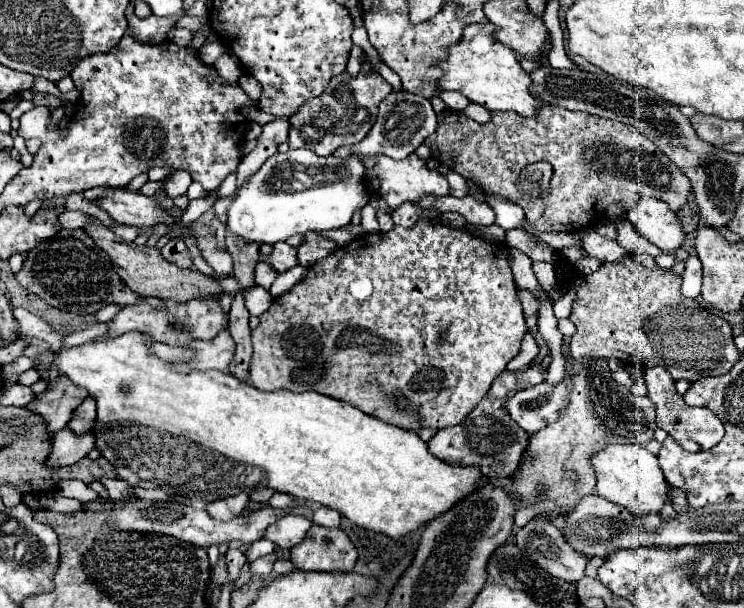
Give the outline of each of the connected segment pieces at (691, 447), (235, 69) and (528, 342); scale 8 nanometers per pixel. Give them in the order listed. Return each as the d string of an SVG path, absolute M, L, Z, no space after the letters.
M655 366L645 372L647 396L657 408L657 426L663 428L669 436L673 436L685 450L703 452L713 448L723 438L723 422L715 418L715 414L707 408L691 408L683 402L683 396L675 390L675 382L671 374L663 366Z
M227 52L213 66L215 66L219 78L223 78L223 82L229 84L229 86L235 86L237 78L243 74L243 70L239 66L239 60L233 54L227 54Z
M529 332L529 334L525 334L525 338L523 338L523 350L521 350L521 354L519 354L517 358L513 358L513 360L507 364L505 370L519 370L519 368L525 368L537 354L539 354L539 346L537 346L535 338L533 338L531 332Z

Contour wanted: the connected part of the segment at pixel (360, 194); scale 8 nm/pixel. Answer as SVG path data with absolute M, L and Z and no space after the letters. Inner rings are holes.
M311 150L275 154L241 186L237 186L227 212L227 230L235 238L257 244L275 244L307 230L335 230L351 222L355 208L369 202L363 184L363 164L355 158L339 160L317 156Z

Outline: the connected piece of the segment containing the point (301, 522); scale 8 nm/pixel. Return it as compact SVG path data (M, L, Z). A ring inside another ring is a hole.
M285 514L267 528L265 538L279 548L293 548L307 536L311 526L313 526L313 520L309 520L307 516Z

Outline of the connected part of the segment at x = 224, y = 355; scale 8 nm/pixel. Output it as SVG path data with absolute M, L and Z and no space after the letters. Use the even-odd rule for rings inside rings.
M229 330L219 332L211 342L191 342L189 344L195 350L193 360L189 362L175 362L173 366L177 370L227 370L229 364L233 362L233 354L235 354L235 342L229 334Z

